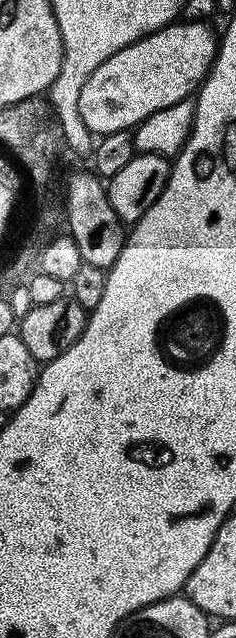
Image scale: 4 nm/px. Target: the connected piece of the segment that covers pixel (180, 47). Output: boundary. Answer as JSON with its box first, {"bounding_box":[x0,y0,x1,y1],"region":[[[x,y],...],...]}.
{"bounding_box":[79,20,219,134],"region":[[[200,20],[174,22],[119,50],[119,54],[111,54],[111,58],[107,58],[107,62],[103,62],[103,66],[99,66],[95,74],[91,74],[91,78],[87,78],[83,94],[79,94],[79,114],[89,127],[90,133],[104,134],[136,129],[144,125],[151,114],[164,108],[175,108],[181,101],[190,99],[201,87],[205,75],[211,70],[213,60],[217,57],[219,36],[216,31],[213,33],[209,26]]]}

